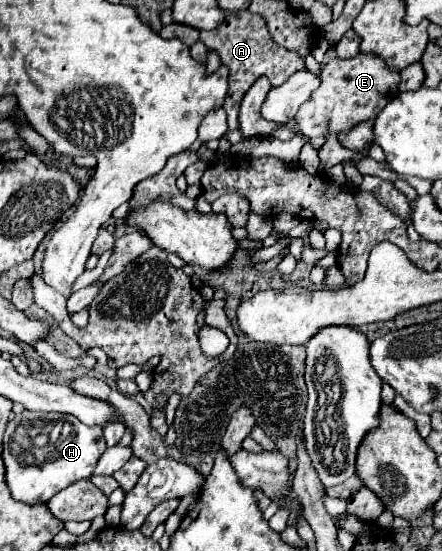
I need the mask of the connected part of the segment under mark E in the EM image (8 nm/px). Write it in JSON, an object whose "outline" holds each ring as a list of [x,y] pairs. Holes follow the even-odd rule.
{"outline":[[[359,53],[351,59],[331,59],[321,71],[321,85],[295,113],[297,129],[307,139],[325,137],[327,131],[339,135],[341,131],[347,131],[361,121],[373,119],[381,107],[397,97],[399,81],[399,73],[389,71],[383,59],[377,59],[377,55]],[[321,121],[329,121],[331,129],[321,129]]]}

